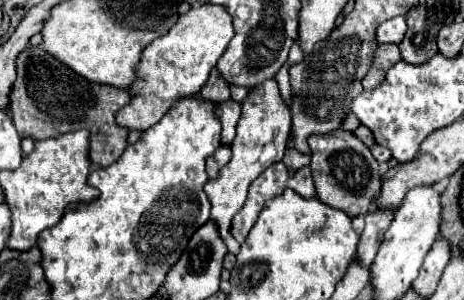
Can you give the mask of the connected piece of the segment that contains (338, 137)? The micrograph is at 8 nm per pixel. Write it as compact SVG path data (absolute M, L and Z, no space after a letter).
M343 129L333 131L331 135L311 135L307 141L311 147L311 169L317 197L335 209L347 211L349 217L369 213L371 203L381 189L379 163L371 155L369 147Z

